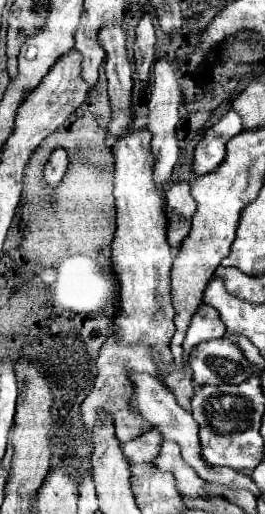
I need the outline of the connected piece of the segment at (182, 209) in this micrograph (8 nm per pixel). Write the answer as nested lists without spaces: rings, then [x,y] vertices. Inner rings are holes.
[[[177,181],[171,183],[165,191],[165,215],[167,215],[167,243],[173,249],[179,249],[181,241],[191,229],[191,217],[197,205],[189,195],[189,183]]]

